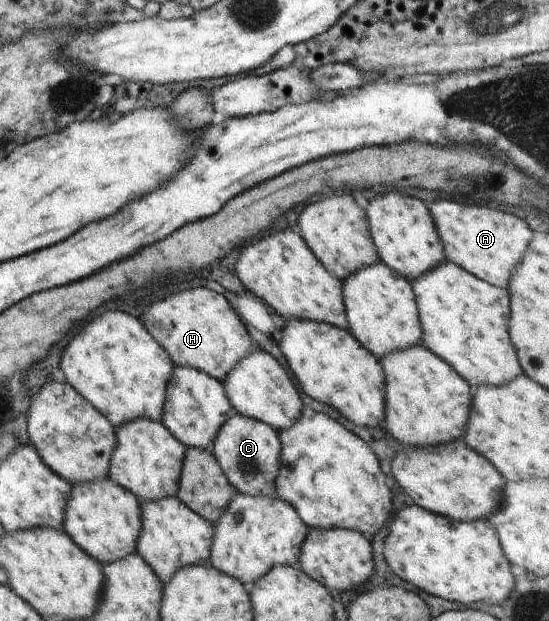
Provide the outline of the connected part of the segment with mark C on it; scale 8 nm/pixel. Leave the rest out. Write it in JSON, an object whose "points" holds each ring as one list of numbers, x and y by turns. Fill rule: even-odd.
{"points":[[234,411,221,426,211,452,235,492,267,498,277,495,276,477,279,460,282,456,282,445,277,431,270,425]]}

